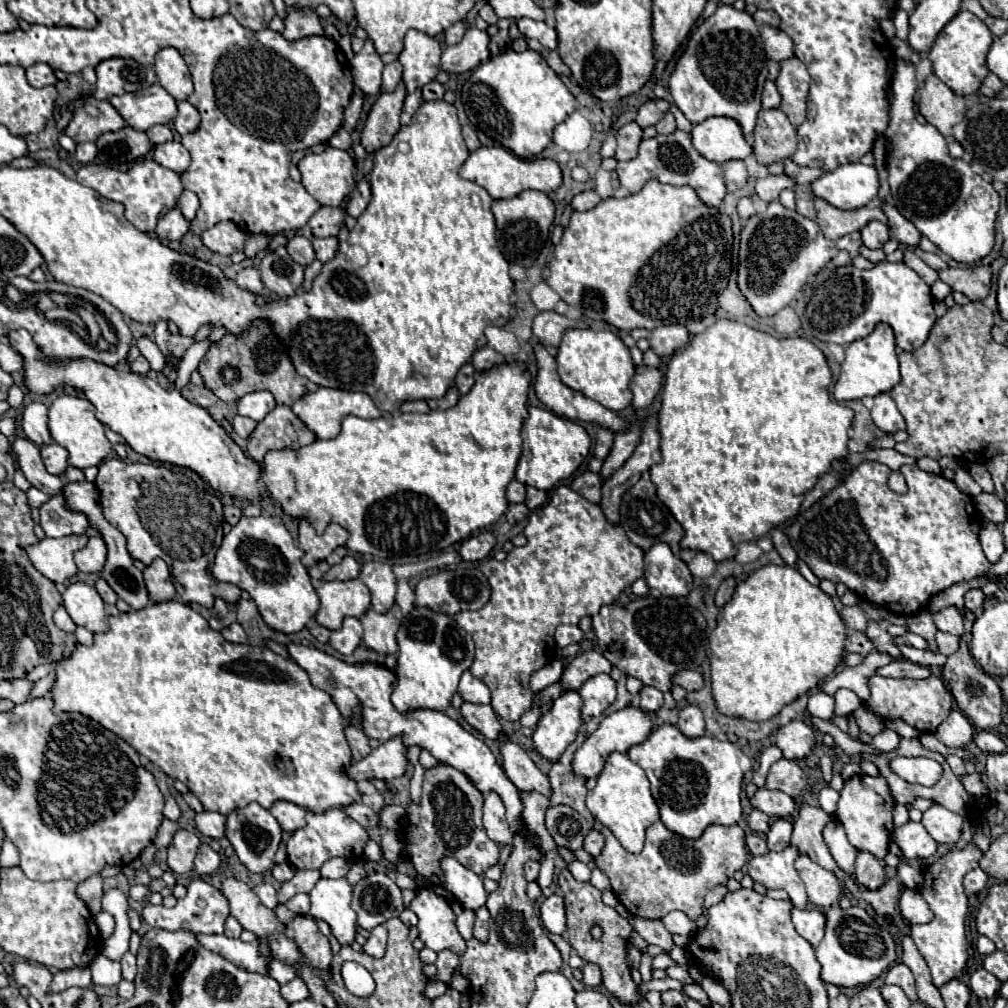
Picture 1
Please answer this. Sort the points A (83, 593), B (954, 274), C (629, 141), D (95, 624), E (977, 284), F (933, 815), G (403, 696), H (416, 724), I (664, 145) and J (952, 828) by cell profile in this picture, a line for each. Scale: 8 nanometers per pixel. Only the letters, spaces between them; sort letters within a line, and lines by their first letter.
A D
B E
C
F J
G
H
I

